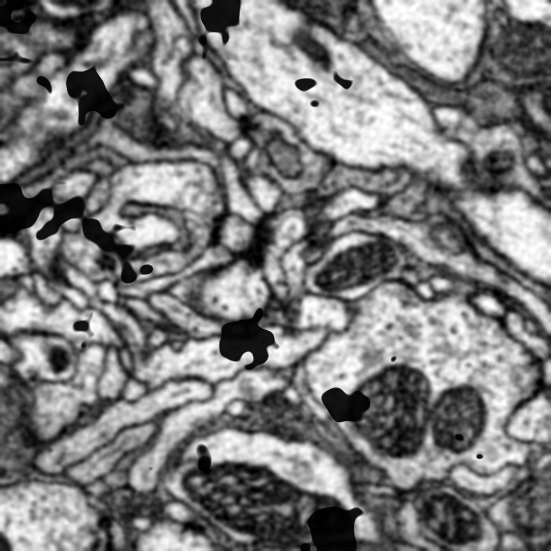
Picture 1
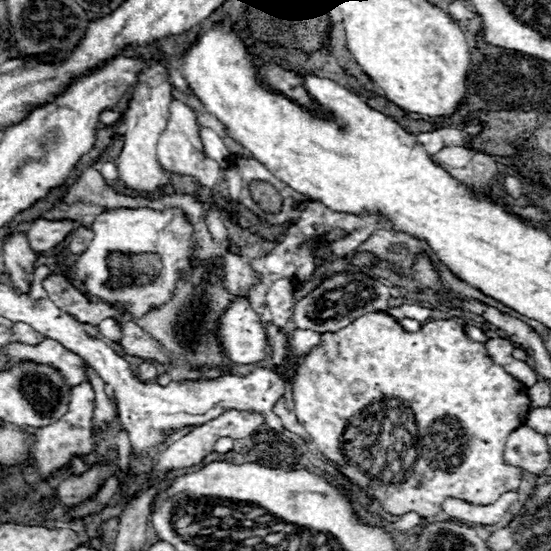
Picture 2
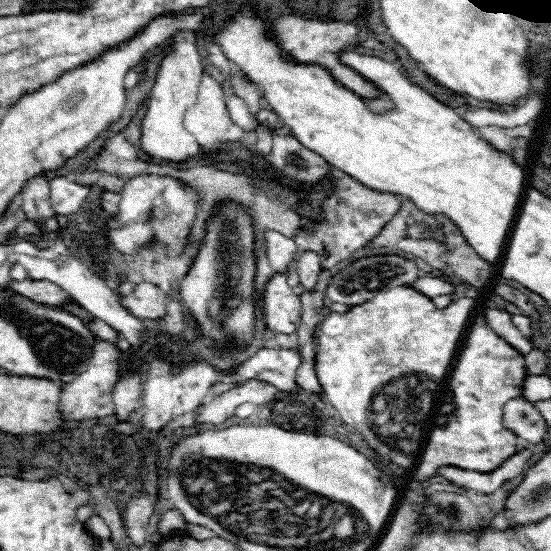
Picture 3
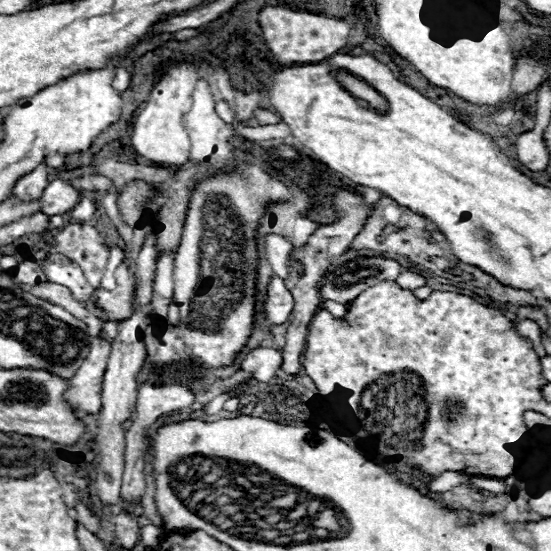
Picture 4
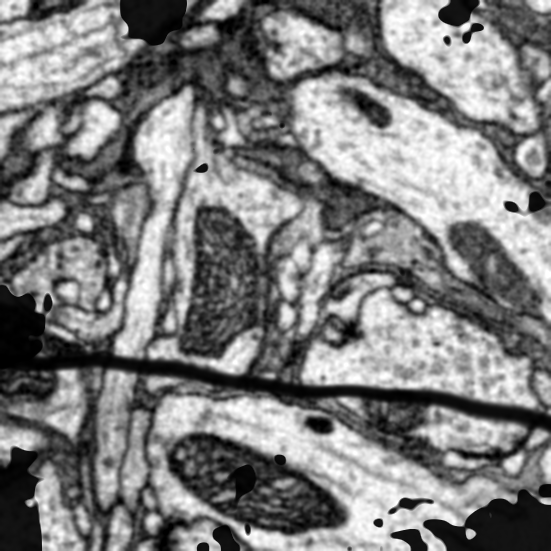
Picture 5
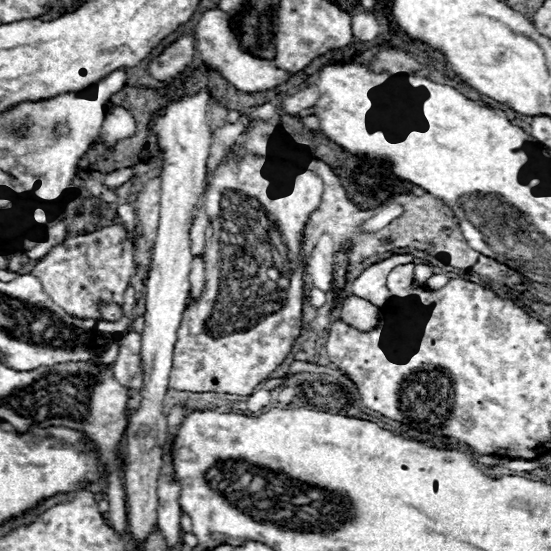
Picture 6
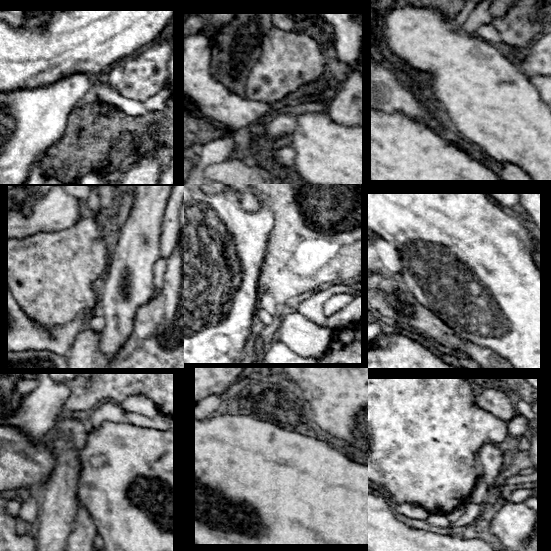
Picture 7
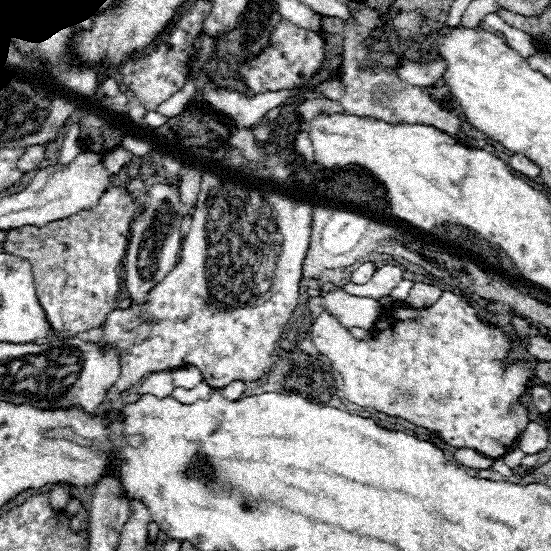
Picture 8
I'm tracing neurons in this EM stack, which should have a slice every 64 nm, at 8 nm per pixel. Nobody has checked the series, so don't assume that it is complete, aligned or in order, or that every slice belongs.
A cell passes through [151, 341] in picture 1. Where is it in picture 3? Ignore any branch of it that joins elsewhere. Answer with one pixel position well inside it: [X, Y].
[176, 327]

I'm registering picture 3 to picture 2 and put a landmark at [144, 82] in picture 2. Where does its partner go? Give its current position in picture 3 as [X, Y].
[173, 44]

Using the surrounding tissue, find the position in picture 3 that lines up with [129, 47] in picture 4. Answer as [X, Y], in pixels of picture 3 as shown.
[133, 48]

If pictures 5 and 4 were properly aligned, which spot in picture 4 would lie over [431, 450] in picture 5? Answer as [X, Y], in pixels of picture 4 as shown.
[429, 468]

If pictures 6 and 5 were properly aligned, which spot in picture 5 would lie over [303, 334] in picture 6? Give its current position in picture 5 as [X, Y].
[275, 356]

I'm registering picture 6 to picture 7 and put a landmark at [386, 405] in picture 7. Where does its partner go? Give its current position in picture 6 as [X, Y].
[460, 356]

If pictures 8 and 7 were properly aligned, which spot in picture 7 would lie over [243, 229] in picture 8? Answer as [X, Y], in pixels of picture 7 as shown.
[205, 258]

